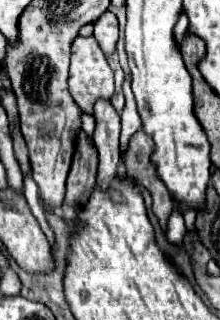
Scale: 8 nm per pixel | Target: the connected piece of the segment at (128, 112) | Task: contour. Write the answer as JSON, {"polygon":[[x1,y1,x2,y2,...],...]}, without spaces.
{"polygon":[[130,76,124,78,124,96,126,96,126,106,122,112,122,134,120,134,120,152,124,154,128,148,130,138,134,136,136,130,140,130,140,118,136,112,136,104,134,104,134,94,130,88]]}

